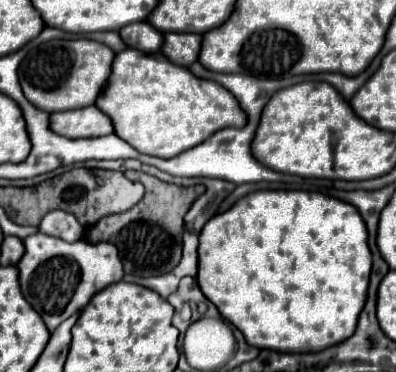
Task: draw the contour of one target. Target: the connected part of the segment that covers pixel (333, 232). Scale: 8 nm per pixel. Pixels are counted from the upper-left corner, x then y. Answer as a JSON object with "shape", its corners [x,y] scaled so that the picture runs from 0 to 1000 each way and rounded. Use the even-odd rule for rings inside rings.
{"shape":[[[657,511],[535,583],[500,659],[500,766],[551,836],[652,938],[717,949],[808,944],[884,906],[924,815],[939,723],[924,605],[904,562],[803,513]]]}

